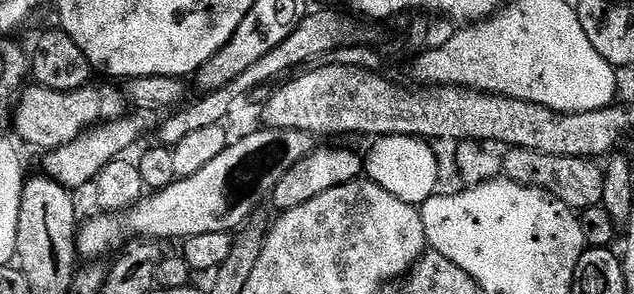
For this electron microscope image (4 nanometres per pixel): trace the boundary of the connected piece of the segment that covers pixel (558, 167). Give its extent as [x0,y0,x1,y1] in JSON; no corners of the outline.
[500,147,603,213]

